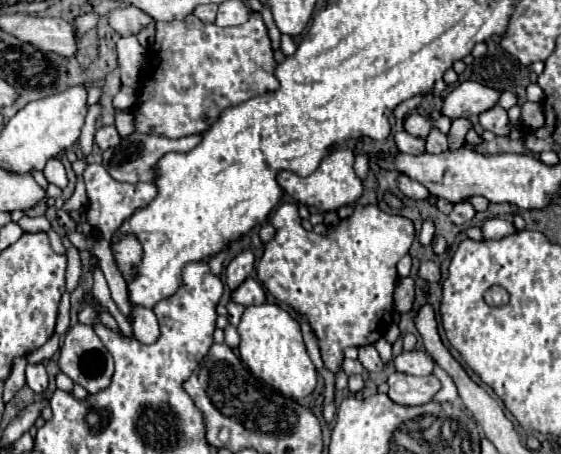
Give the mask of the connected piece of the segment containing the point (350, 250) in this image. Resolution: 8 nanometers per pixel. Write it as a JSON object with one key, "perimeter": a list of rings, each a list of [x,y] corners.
{"perimeter":[[[283,203],[283,205],[279,205],[279,207],[271,213],[271,219],[269,219],[269,221],[271,221],[271,225],[275,227],[275,237],[273,237],[269,243],[265,243],[263,257],[261,257],[261,261],[259,261],[259,265],[257,265],[257,277],[259,277],[259,281],[265,285],[265,289],[267,289],[277,301],[285,303],[293,313],[307,317],[307,321],[309,321],[309,325],[311,325],[311,331],[313,331],[313,335],[317,337],[317,345],[319,345],[319,349],[321,349],[321,359],[323,359],[325,369],[331,371],[333,375],[337,375],[337,373],[341,371],[341,365],[343,365],[343,359],[345,359],[345,357],[343,357],[343,351],[345,351],[347,347],[351,347],[351,345],[363,347],[363,345],[375,343],[375,341],[381,339],[381,337],[385,335],[385,331],[389,329],[389,325],[391,325],[391,315],[393,315],[393,291],[395,291],[395,283],[397,283],[397,269],[395,269],[395,265],[397,265],[397,261],[409,251],[409,247],[411,247],[411,243],[413,243],[413,239],[415,239],[413,223],[407,221],[407,219],[403,219],[403,217],[397,217],[397,215],[387,215],[387,213],[383,213],[377,205],[357,205],[351,217],[343,219],[337,227],[331,227],[329,233],[327,233],[327,237],[323,237],[323,235],[317,235],[315,231],[305,231],[305,229],[303,229],[301,217],[299,217],[299,211],[297,211],[297,205],[295,205],[295,203]]]}

